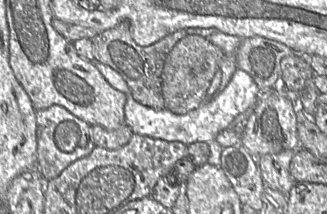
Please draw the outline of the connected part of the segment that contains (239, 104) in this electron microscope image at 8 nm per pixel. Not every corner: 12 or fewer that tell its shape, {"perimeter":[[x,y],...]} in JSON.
{"perimeter":[[95,60],[111,87],[127,96],[132,133],[190,145],[215,141],[260,93],[237,68],[222,92],[177,115],[131,97],[115,70]]}

